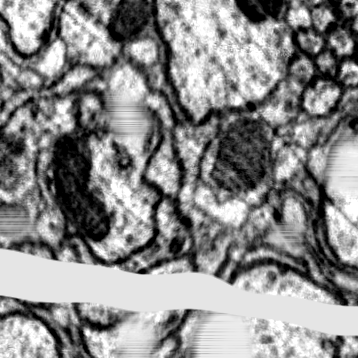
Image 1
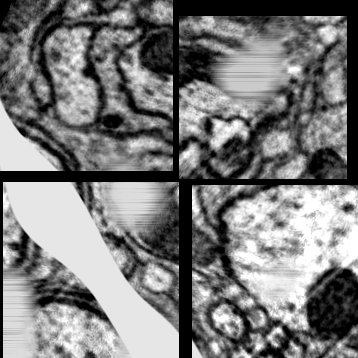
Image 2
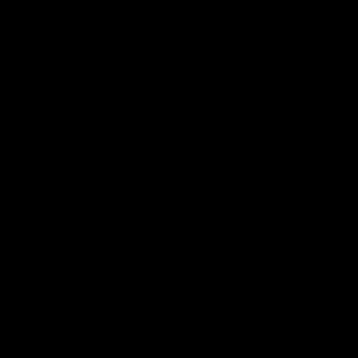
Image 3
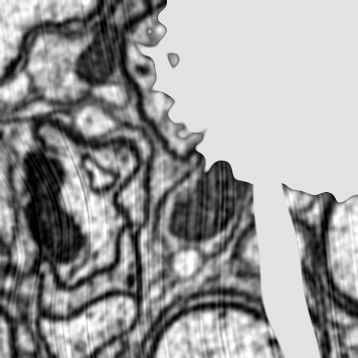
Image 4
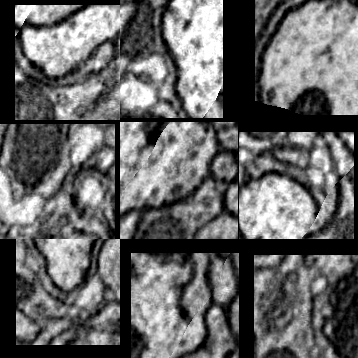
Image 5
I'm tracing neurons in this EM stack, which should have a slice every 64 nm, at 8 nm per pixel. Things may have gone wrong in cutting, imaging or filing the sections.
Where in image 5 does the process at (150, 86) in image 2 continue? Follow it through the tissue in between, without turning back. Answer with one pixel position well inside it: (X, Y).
(137, 325)

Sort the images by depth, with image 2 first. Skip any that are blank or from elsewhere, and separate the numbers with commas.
2, 4, 1, 5

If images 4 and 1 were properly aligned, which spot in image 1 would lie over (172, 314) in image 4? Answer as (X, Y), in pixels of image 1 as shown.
(228, 272)

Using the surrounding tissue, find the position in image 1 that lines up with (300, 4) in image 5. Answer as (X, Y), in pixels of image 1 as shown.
(248, 264)

